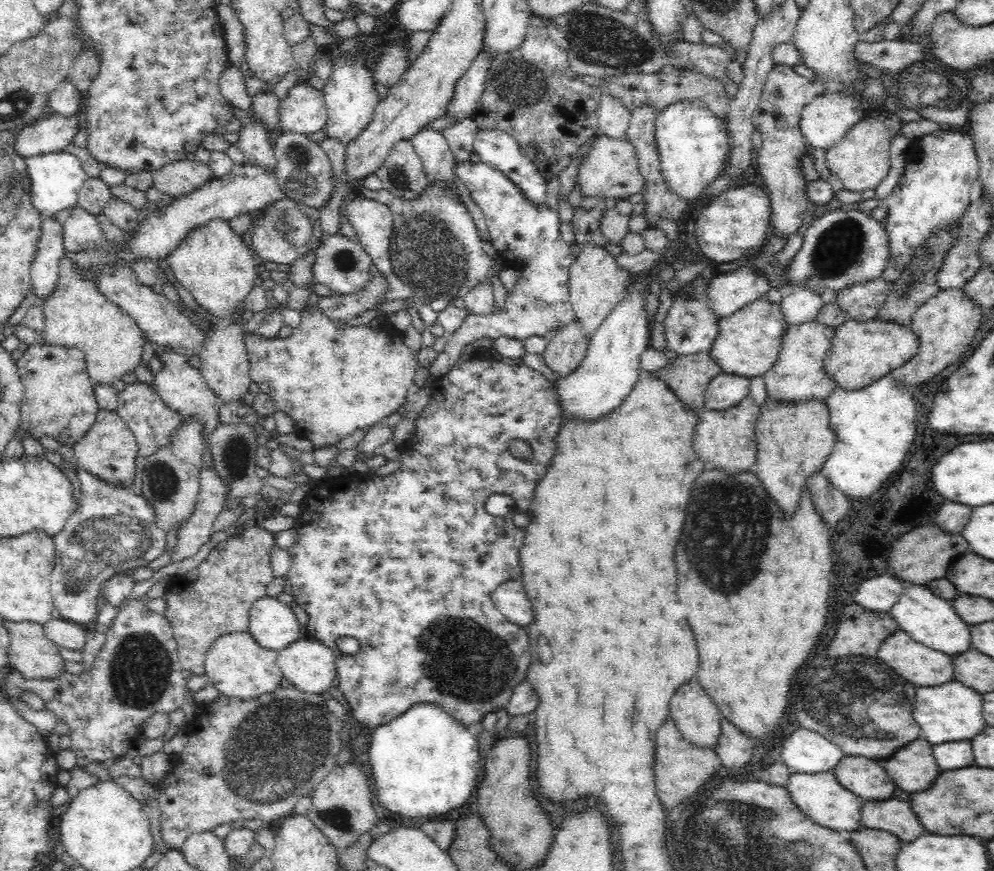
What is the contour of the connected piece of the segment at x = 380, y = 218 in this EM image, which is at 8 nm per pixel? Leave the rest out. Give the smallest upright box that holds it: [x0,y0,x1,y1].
[343,197,417,307]

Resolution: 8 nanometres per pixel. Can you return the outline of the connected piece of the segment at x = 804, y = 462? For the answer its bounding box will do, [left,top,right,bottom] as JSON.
[755,400,834,518]

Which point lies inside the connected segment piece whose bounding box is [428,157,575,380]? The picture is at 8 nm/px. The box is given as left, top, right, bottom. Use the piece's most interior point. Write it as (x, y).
(528, 236)

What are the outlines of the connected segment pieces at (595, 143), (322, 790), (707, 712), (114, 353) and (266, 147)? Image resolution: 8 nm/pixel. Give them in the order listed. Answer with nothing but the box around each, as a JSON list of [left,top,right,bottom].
[[575,134,644,205],[308,766,378,850],[670,680,722,749],[40,254,146,386],[236,112,277,172]]

